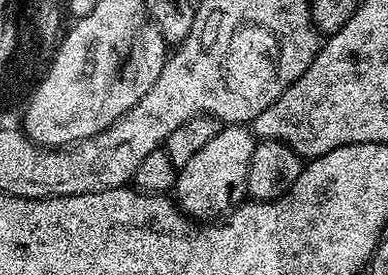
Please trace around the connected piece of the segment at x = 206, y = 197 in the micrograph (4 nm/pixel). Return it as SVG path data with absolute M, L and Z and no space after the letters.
M223 125L219 133L177 171L173 193L178 194L176 202L182 213L194 220L214 220L239 205L247 197L248 164L255 145L256 138L249 125Z

